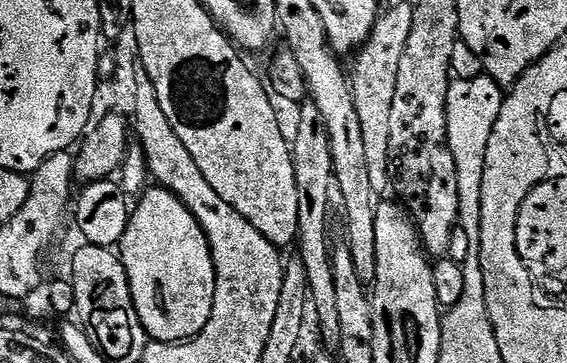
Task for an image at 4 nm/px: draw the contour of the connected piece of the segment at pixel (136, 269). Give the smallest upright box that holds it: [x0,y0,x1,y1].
[122,192,216,342]

